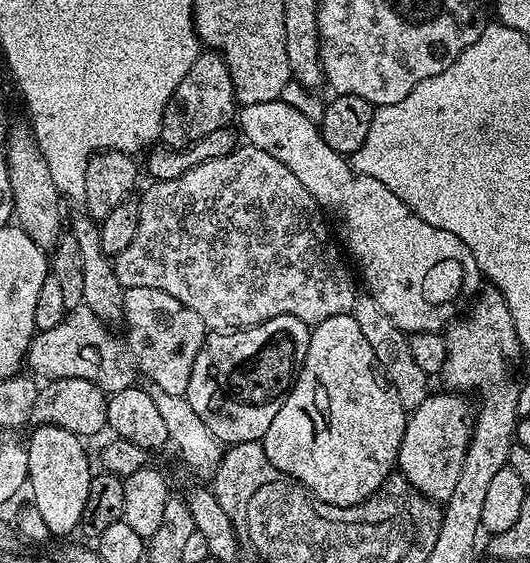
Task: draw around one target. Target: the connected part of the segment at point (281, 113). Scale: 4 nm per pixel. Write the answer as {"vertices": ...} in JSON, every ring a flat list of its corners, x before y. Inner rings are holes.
{"vertices":[[286,99,241,106,236,125,249,144,268,151,272,159,280,159,304,183,323,214,338,224,337,240,350,248,349,256,352,261,354,256,356,269,358,264,361,284,366,284,365,292,380,303,380,311,396,328,409,335,438,333,449,326,455,316,450,304,461,295,462,288,470,289,480,281,474,253,452,231,440,231,440,227,424,223,380,179,357,173,343,154,324,143,315,118,313,121]]}

